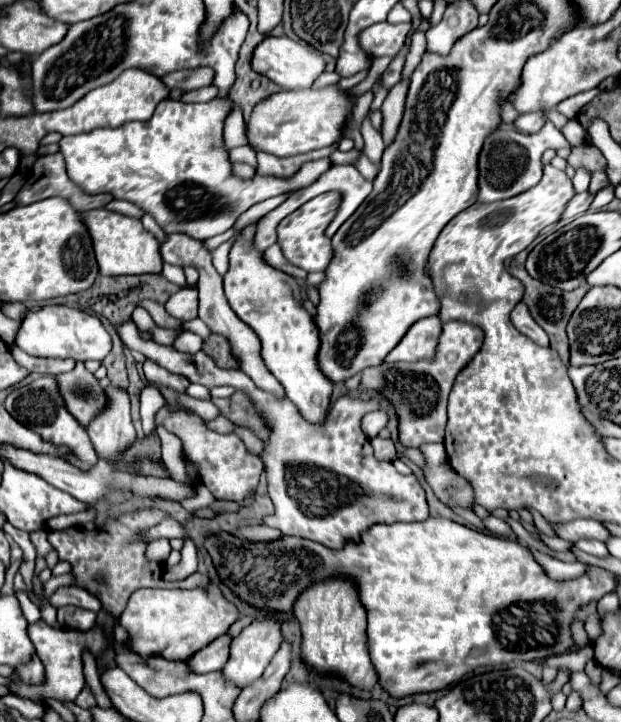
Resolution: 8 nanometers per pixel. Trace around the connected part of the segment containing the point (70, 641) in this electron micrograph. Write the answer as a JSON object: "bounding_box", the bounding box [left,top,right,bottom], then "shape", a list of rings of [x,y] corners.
{"bounding_box":[8,620,106,702],"shape":[[[44,620],[30,624],[28,636],[32,638],[32,644],[36,648],[38,658],[44,664],[44,682],[34,686],[22,682],[18,676],[10,676],[12,684],[8,690],[20,698],[30,698],[30,700],[60,700],[60,702],[72,702],[82,686],[84,686],[84,672],[82,672],[82,650],[90,648],[94,656],[98,656],[106,648],[106,638],[102,628],[92,628],[88,632],[78,632],[78,630],[66,630],[66,628],[52,628]]]}

